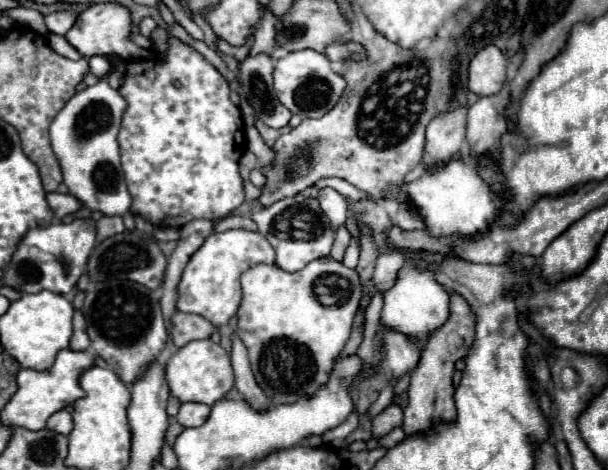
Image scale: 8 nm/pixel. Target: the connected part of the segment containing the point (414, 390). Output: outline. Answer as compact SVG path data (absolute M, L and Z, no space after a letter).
M451 294L451 314L449 320L429 336L425 350L421 352L421 360L417 368L411 372L409 386L409 404L405 408L403 430L405 434L417 434L429 428L435 422L455 420L455 404L453 404L453 384L451 376L455 372L455 360L463 358L475 338L475 316L467 302L459 294Z

